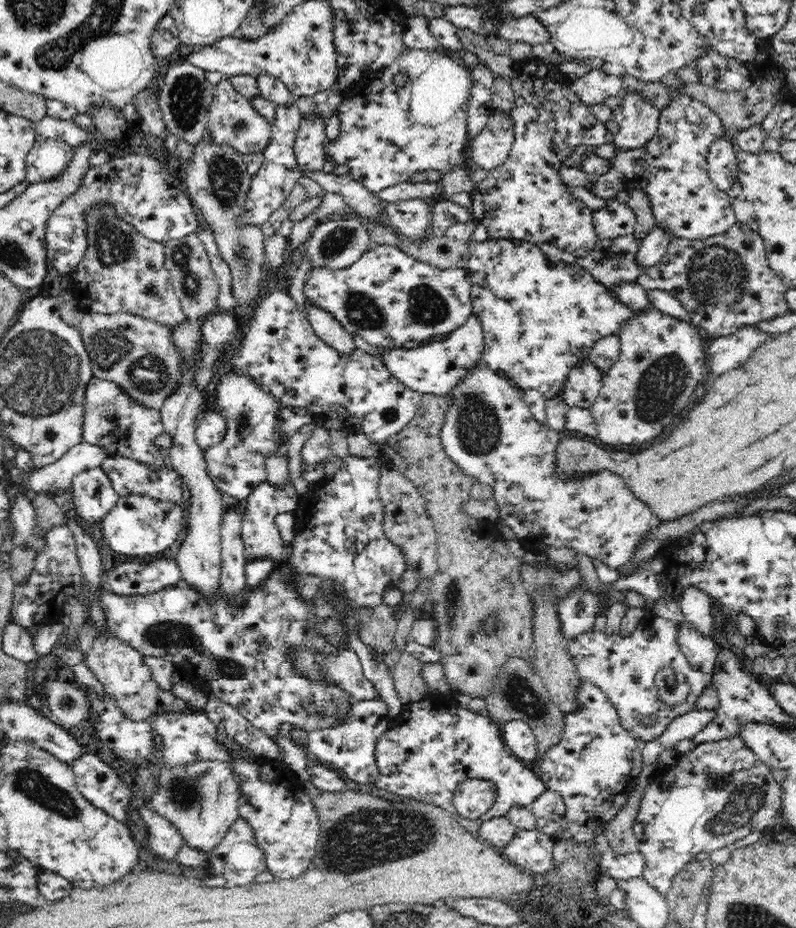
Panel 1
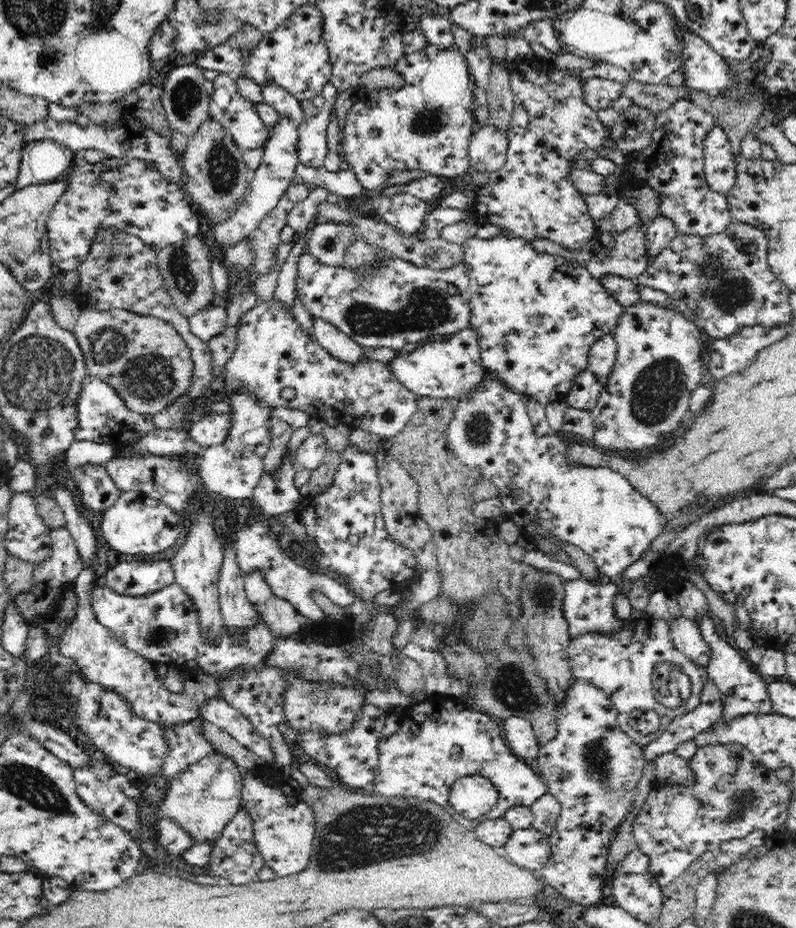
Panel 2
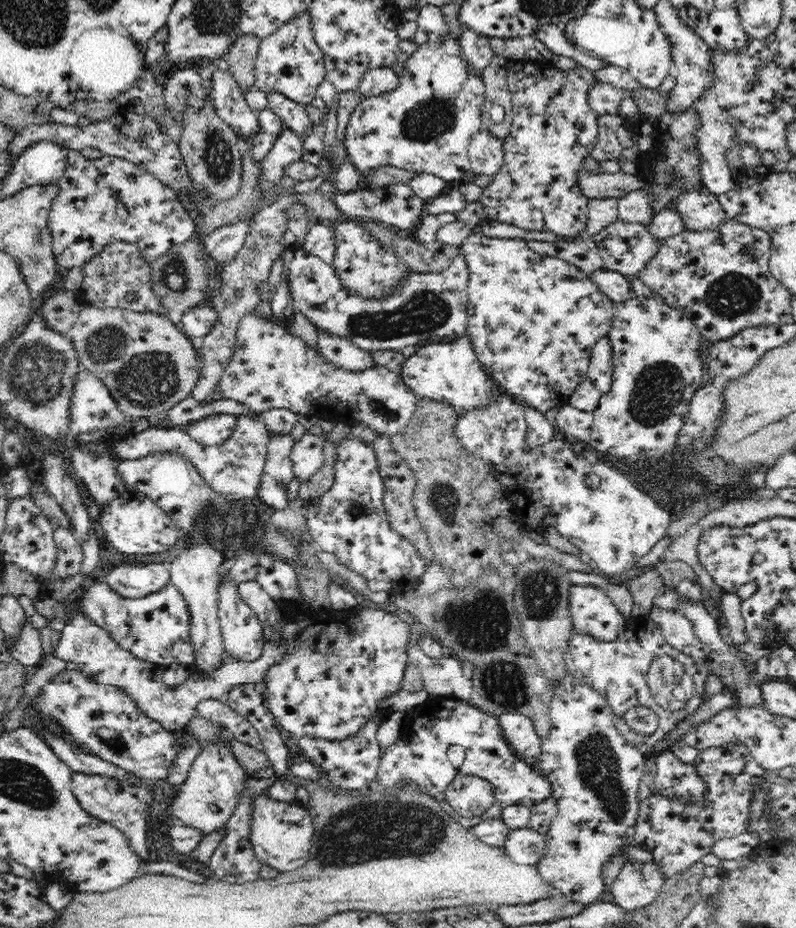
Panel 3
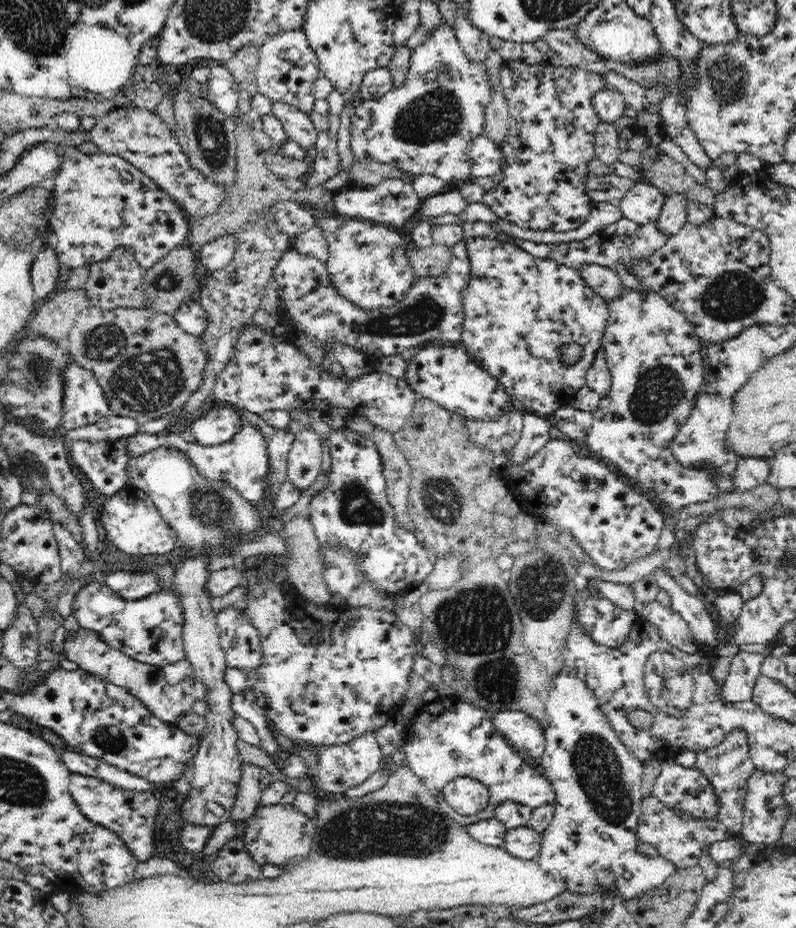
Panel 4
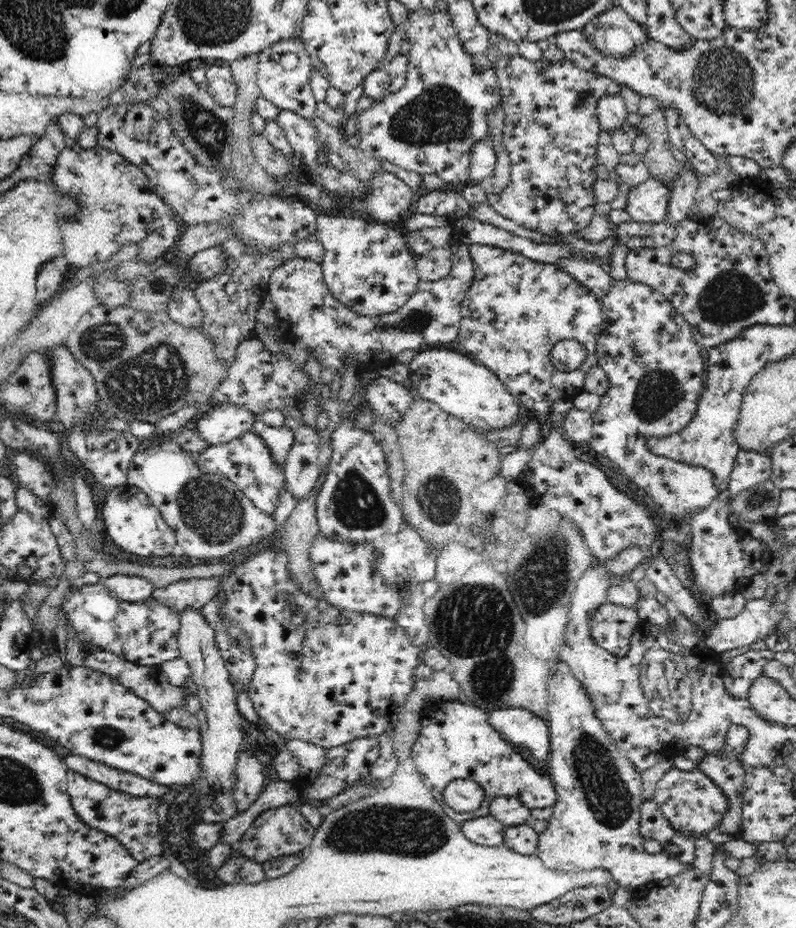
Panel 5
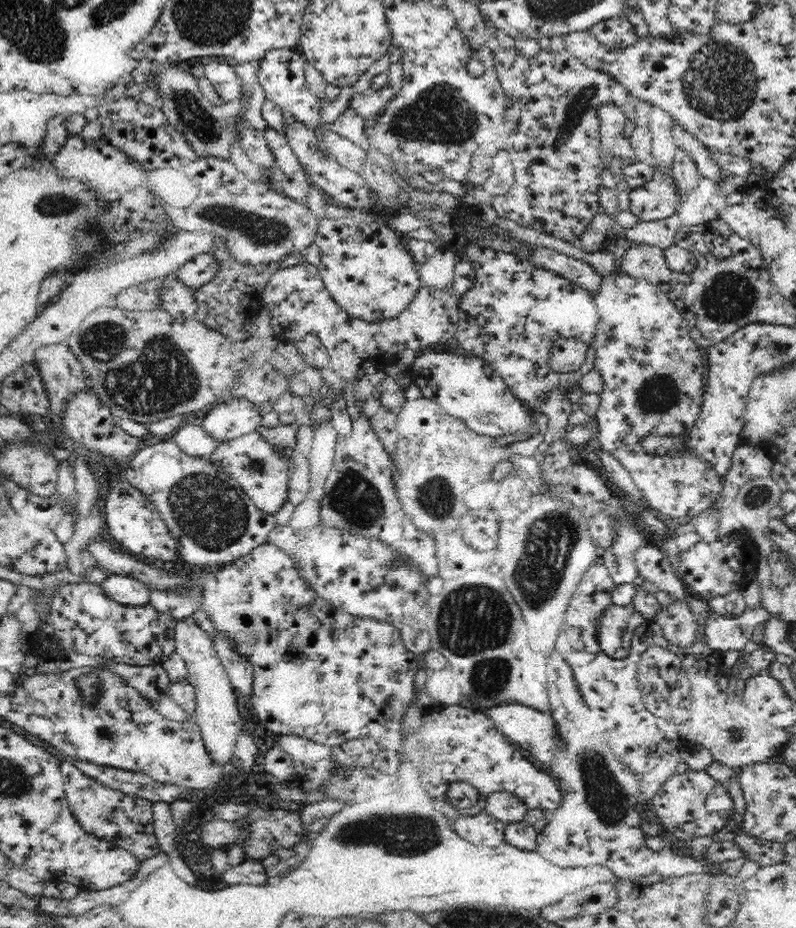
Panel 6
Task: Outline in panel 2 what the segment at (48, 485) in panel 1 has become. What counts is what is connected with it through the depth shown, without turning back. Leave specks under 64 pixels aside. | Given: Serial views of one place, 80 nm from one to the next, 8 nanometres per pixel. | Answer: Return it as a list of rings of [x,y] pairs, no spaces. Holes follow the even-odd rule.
[[[90,440],[75,441],[65,453],[64,469],[71,472],[76,466],[88,463],[99,464],[108,462],[114,457],[112,446],[96,443]]]

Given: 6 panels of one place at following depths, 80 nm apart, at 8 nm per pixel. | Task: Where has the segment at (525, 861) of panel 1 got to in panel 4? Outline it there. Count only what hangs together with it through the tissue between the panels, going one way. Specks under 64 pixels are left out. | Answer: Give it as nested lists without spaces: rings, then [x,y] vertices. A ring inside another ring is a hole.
[[[528,825],[508,828],[504,848],[520,858],[535,858],[539,854],[542,834]]]

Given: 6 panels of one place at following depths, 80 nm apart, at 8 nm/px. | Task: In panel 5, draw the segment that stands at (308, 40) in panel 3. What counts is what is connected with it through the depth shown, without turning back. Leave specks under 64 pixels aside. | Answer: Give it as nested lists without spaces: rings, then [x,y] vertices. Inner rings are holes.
[[[299,40],[280,41],[279,44],[267,48],[256,58],[257,79],[262,97],[275,104],[280,111],[290,111],[315,125],[324,123],[324,109],[316,100],[308,82],[313,65]]]

